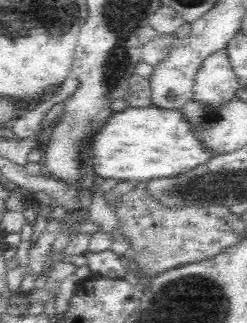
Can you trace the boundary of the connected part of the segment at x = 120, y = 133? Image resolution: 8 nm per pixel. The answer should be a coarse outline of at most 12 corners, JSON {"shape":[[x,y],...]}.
{"shape":[[181,110],[114,112],[95,135],[99,180],[193,171],[211,152]]}

